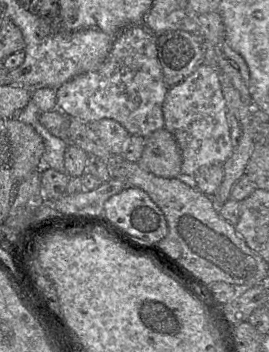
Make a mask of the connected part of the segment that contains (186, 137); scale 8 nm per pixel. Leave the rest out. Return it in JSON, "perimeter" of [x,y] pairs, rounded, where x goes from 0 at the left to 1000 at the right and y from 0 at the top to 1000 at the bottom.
{"perimeter":[[[743,185],[706,216],[699,216],[688,227],[680,227],[673,236],[665,236],[654,244],[643,244],[628,250],[610,293],[602,304],[606,315],[606,335],[610,335],[610,364],[628,372],[654,395],[673,443],[677,443],[677,469],[673,469],[673,491],[695,494],[703,500],[717,500],[732,483],[766,469],[784,466],[833,466],[836,457],[855,446],[862,435],[862,406],[855,392],[855,364],[844,341],[844,321],[840,321],[840,290],[829,273],[829,264],[822,259],[822,241],[818,241],[818,207],[807,196],[792,196],[781,188],[770,185]]]}

